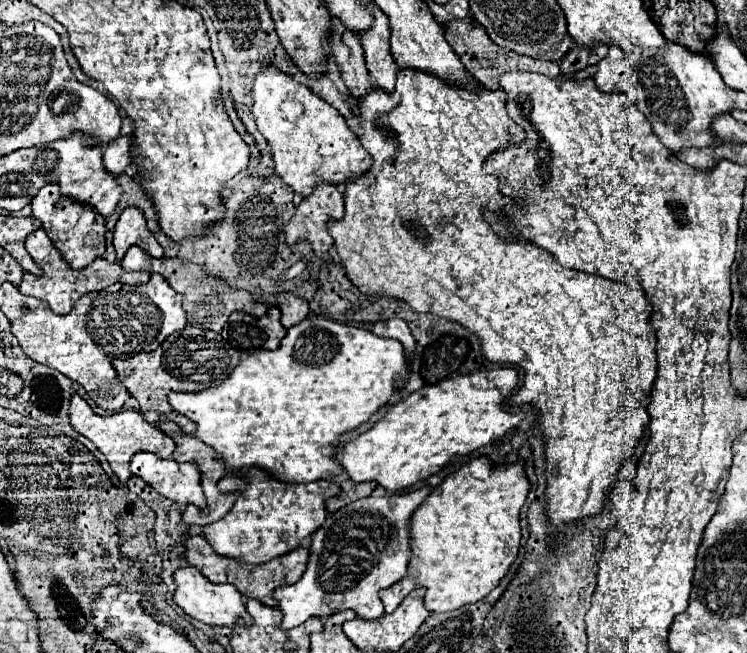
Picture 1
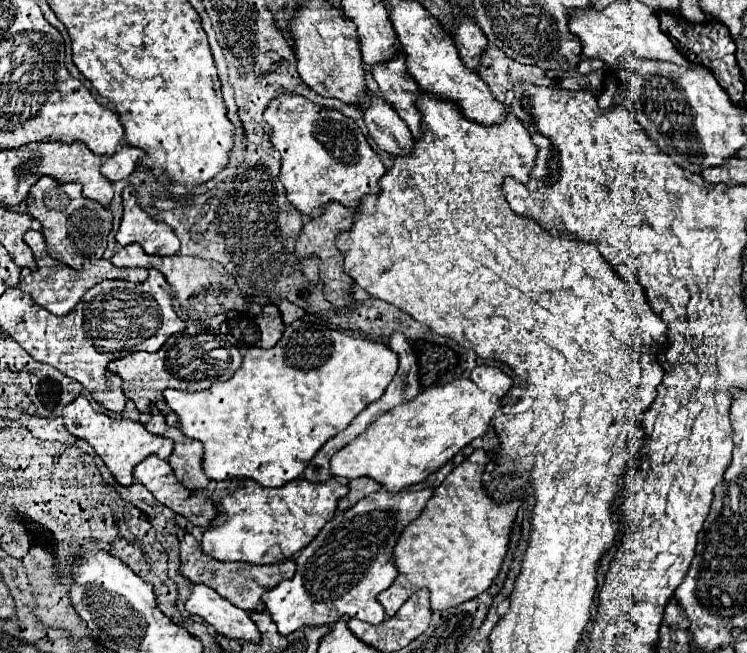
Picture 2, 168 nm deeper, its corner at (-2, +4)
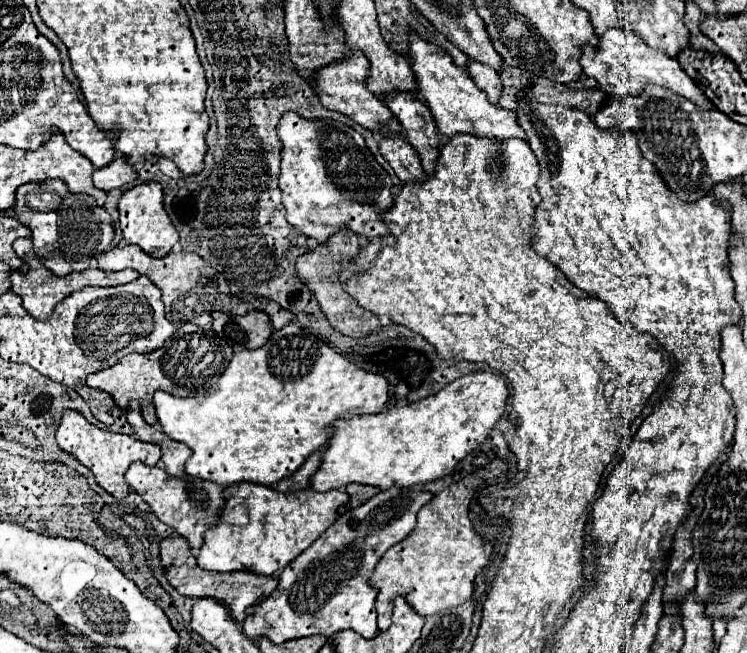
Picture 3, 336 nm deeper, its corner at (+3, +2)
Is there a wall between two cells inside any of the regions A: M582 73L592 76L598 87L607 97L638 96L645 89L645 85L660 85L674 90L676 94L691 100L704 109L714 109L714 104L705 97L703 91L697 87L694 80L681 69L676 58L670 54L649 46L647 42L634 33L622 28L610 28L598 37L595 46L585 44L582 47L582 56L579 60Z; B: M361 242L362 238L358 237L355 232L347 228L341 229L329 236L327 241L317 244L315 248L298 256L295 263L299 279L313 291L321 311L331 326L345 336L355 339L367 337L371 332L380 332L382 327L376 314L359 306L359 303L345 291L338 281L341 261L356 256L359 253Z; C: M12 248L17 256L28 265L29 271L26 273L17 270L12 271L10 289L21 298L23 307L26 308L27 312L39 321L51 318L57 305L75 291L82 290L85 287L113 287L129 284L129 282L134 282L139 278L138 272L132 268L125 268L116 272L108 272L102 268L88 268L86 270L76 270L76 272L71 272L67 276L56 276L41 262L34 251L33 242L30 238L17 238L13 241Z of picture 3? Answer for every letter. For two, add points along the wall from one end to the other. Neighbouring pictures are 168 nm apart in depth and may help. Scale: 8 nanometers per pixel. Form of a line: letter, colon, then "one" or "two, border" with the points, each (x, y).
A: one
B: one
C: one

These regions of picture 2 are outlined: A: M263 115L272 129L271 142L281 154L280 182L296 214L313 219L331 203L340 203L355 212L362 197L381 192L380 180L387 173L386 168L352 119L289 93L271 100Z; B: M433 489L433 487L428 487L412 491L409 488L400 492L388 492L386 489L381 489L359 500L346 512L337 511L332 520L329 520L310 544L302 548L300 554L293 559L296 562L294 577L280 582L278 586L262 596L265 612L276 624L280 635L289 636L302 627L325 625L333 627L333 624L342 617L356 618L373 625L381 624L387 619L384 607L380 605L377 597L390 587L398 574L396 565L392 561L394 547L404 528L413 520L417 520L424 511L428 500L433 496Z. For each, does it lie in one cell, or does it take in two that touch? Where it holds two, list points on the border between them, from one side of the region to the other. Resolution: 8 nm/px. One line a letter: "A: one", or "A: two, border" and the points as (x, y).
A: one
B: one

